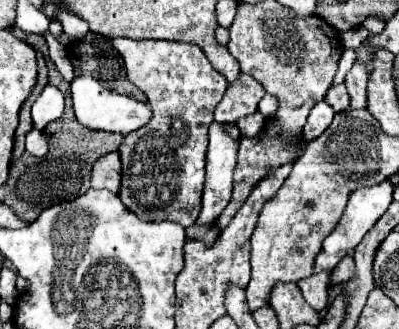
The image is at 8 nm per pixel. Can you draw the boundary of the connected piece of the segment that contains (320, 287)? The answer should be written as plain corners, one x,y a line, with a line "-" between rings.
319,271
311,277
305,277
303,281
297,283
299,289
303,291
305,301
315,309
315,311
323,311
327,307
327,291
331,285
331,273
329,271

